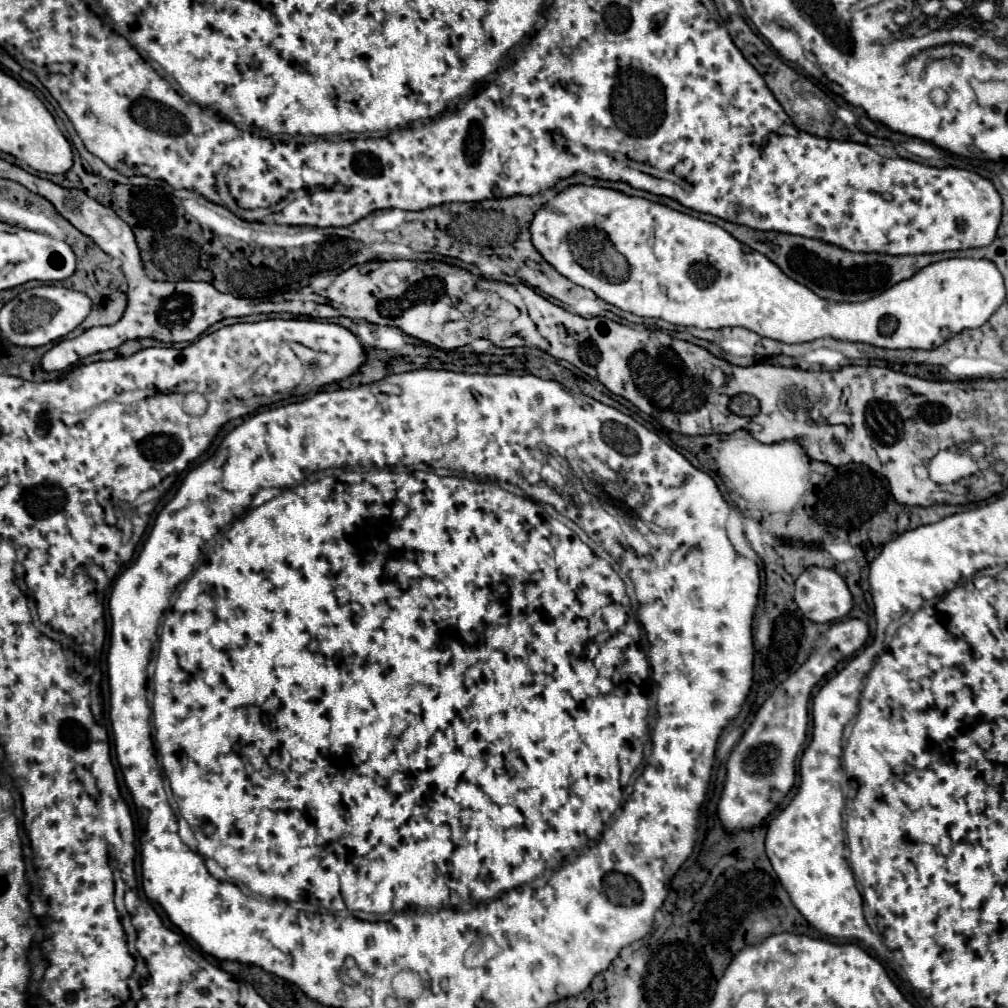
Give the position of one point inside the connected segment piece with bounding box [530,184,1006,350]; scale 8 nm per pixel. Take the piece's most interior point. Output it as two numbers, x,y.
641,256

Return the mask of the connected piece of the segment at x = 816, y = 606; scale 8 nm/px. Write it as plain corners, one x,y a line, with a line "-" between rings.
810,566
798,576
794,602
812,622
840,620
853,607
846,582
834,570
818,566

